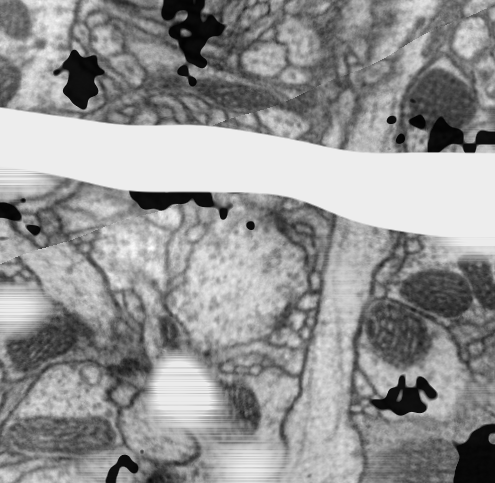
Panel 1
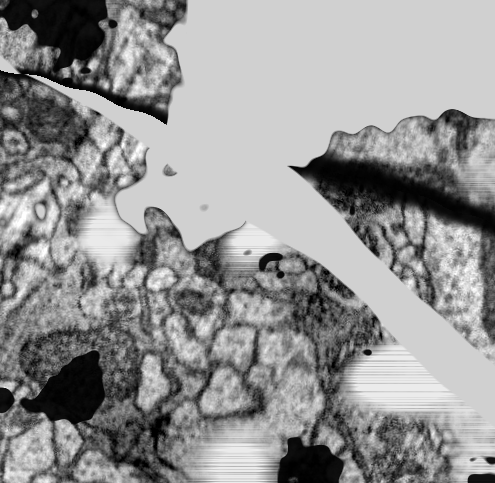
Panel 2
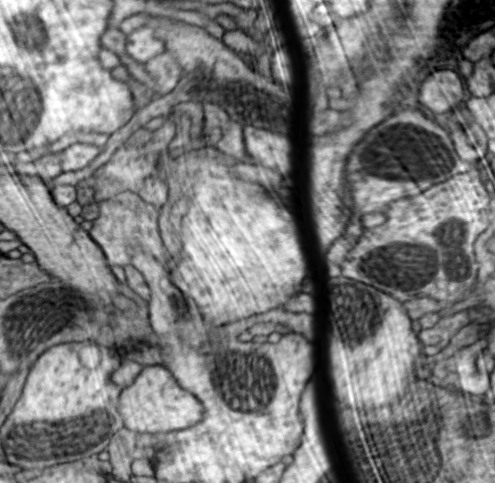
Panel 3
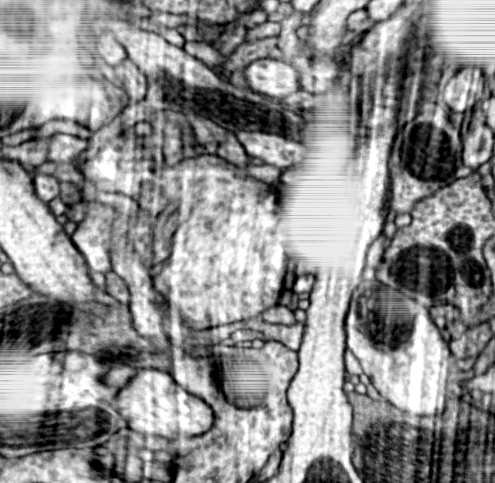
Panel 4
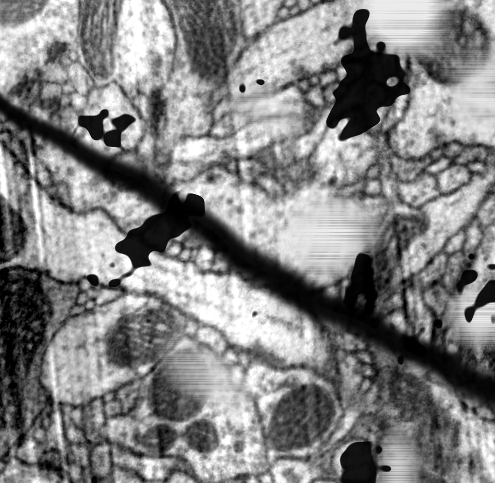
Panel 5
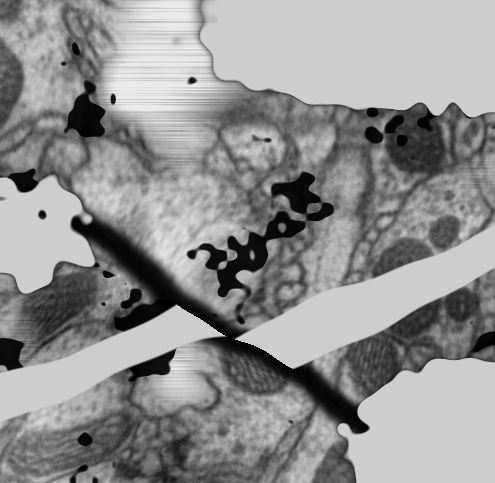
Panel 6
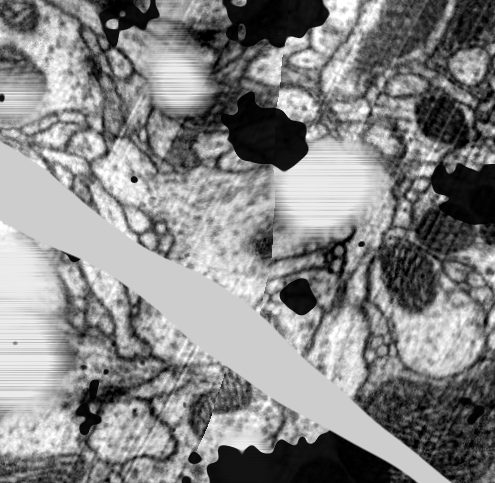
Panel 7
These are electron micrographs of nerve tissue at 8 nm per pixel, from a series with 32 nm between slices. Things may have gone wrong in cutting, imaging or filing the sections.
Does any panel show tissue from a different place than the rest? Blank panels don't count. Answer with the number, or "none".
2

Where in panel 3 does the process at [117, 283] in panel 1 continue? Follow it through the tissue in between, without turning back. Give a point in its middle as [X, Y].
[119, 224]

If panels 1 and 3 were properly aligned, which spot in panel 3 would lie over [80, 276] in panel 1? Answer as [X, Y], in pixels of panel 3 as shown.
[79, 251]

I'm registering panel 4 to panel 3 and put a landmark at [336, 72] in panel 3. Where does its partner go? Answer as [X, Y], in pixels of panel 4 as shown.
[375, 74]

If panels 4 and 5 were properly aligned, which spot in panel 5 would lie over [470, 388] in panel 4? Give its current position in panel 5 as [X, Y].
[54, 414]

